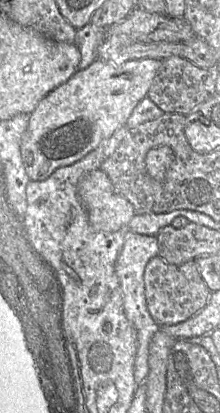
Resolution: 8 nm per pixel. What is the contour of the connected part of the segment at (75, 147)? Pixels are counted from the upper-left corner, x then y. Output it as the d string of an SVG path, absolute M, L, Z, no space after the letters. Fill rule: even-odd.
M96 59L89 67L78 70L67 82L45 96L30 114L21 142L22 160L30 180L43 181L58 168L81 160L125 126L133 110L147 96L161 62L158 59L141 59L114 64Z

